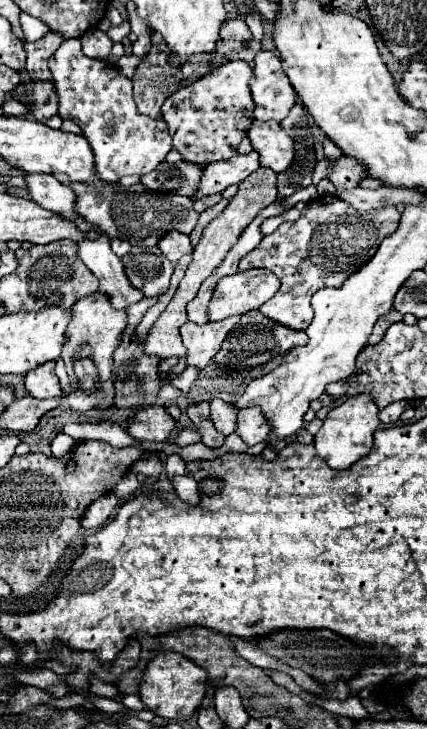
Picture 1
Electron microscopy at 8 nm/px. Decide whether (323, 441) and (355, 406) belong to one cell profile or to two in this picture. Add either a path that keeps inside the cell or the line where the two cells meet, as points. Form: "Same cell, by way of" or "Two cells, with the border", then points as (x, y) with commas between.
Same cell, by way of (342, 442)

